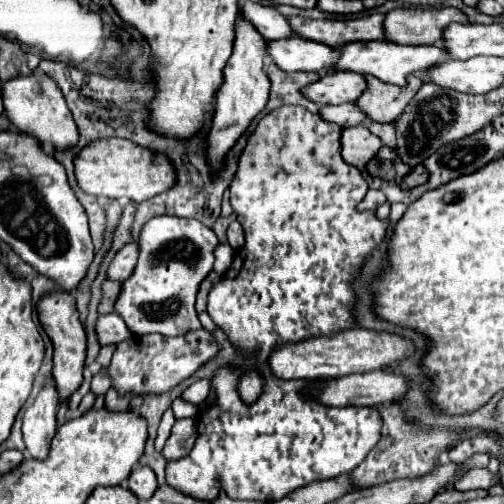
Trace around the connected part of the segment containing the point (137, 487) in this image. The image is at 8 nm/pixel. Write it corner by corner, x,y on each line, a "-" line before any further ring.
134,466
132,476
128,478
128,490
142,500
142,498
150,498
156,492
156,488
158,486
154,480
154,472
146,466

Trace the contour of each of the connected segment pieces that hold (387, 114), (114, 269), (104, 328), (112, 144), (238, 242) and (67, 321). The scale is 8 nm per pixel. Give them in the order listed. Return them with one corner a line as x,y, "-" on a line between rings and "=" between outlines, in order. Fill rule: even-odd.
366,76
366,84
366,92
362,92
362,96
354,104
372,122
386,124
398,120
410,98
414,98
418,88
422,86
422,80
416,76
408,76
404,86
396,86
386,84
374,76
=
132,242
132,244
126,244
116,256
114,260
110,262
108,266
108,272
106,272
106,278
108,280
126,280
130,276
130,272
134,270
134,264
136,264
136,258
138,258
138,244
=
106,314
106,316
98,316
96,320
96,336
98,336
98,344
106,346
106,344
118,344
126,338
132,336
132,332
128,332
124,320
118,314
=
102,138
86,144
74,158
76,182
80,190
92,196
104,198
130,198
132,202
144,202
158,192
166,192
174,184
174,168
166,156
138,148
138,144
124,138
=
232,222
228,226
228,244
238,252
244,246
244,230
238,222
=
54,290
54,292
50,292
38,300
36,310
38,310
38,322
54,346
52,376
54,376
58,394
60,394
60,398
68,398
82,384
82,368
84,368
84,358
86,358
86,334
84,334
84,328
78,320
76,300
74,300
72,292

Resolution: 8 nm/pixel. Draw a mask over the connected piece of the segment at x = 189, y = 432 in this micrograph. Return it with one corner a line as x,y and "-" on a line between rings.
184,418
184,420
176,420
172,434
168,438
168,442
162,448
162,456
166,462
172,460
180,460
184,456
190,454
194,442
198,438
198,430
196,430
196,418

